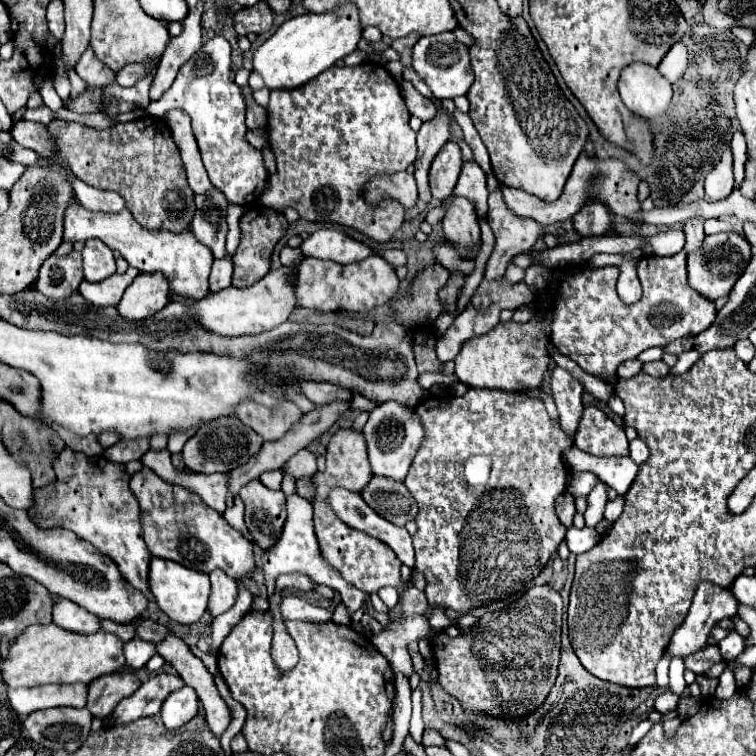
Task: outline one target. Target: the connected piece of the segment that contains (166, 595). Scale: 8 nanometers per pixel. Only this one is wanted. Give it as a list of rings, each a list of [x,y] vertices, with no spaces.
[[[151,558],[149,566],[149,586],[151,592],[159,604],[159,608],[177,624],[195,624],[201,620],[201,616],[207,612],[209,604],[209,576],[195,572],[191,568],[185,568],[177,562],[171,560],[161,560],[161,558]]]

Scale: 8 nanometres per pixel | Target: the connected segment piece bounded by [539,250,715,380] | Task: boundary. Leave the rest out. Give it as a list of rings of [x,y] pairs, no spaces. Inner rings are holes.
[[[681,250],[679,254],[669,256],[669,258],[643,256],[643,260],[639,260],[639,264],[637,264],[637,272],[639,272],[639,280],[643,286],[643,298],[631,306],[621,302],[621,298],[617,296],[615,282],[617,282],[619,270],[613,266],[587,268],[587,270],[575,272],[571,276],[553,278],[553,282],[549,284],[551,292],[547,286],[547,290],[539,296],[539,306],[545,312],[551,312],[551,316],[553,316],[553,322],[551,322],[553,346],[561,354],[575,360],[587,374],[591,374],[595,378],[609,380],[615,376],[617,366],[621,362],[637,358],[643,350],[647,350],[651,346],[667,346],[669,342],[673,342],[677,338],[695,336],[695,334],[703,332],[705,328],[709,328],[715,320],[715,304],[711,300],[707,300],[705,296],[695,294],[695,290],[689,288],[689,284],[687,284],[685,250]]]

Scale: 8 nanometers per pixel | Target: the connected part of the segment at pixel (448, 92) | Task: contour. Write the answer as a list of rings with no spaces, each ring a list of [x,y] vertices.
[[[443,32],[435,36],[423,36],[413,46],[413,68],[421,80],[431,88],[433,96],[439,100],[465,96],[473,84],[473,70],[469,64],[469,48],[459,44],[453,32]]]

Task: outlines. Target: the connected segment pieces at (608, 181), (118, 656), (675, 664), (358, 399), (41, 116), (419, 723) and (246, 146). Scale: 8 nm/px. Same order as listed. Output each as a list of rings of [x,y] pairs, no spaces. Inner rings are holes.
[[[581,154],[571,170],[571,176],[565,184],[563,194],[559,196],[559,200],[555,202],[543,202],[543,200],[533,200],[533,196],[529,192],[517,190],[517,188],[507,188],[503,186],[503,198],[507,202],[507,206],[513,210],[513,214],[517,214],[519,218],[533,218],[541,224],[553,224],[557,220],[567,220],[571,216],[575,216],[575,212],[591,198],[591,200],[601,200],[605,206],[609,206],[609,210],[617,216],[637,216],[639,214],[639,202],[637,202],[637,176],[619,160],[607,160],[607,162],[599,162],[597,158],[589,158],[585,154]]]
[[[55,624],[29,626],[11,646],[7,660],[1,666],[3,680],[11,688],[41,686],[41,684],[91,684],[105,674],[121,672],[125,666],[123,640],[105,630],[97,634],[73,634]]]
[[[679,658],[671,660],[671,668],[669,668],[669,690],[673,694],[677,694],[677,696],[681,696],[683,690],[687,688],[687,684],[683,680],[683,670],[685,670],[683,660],[679,660]]]
[[[356,394],[353,397],[353,400],[351,401],[350,410],[359,409],[361,411],[370,412],[378,405],[379,405],[379,403],[369,400],[369,399],[365,398],[364,396],[362,396],[361,394]]]
[[[43,104],[43,106],[37,106],[37,108],[33,108],[33,110],[25,110],[25,112],[23,112],[23,118],[49,124],[49,122],[55,118],[55,112],[53,112],[49,106]]]
[[[419,689],[412,691],[411,700],[412,716],[410,720],[409,734],[415,742],[421,744],[425,724],[422,719],[422,693]]]
[[[223,36],[209,38],[197,54],[193,54],[179,70],[173,86],[157,100],[149,104],[151,116],[163,116],[171,108],[181,108],[191,116],[193,134],[201,150],[203,164],[209,172],[211,182],[225,194],[233,204],[245,206],[259,200],[261,190],[267,184],[267,168],[263,162],[263,152],[255,150],[245,134],[245,96],[241,88],[231,82],[231,46]]]

